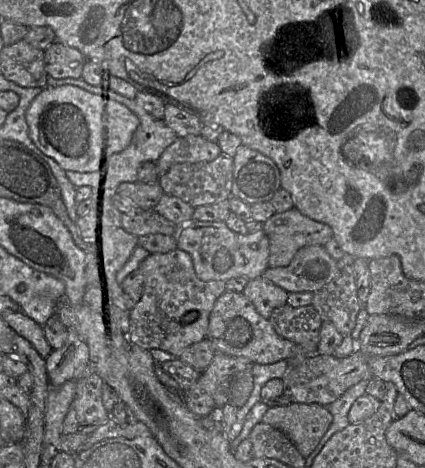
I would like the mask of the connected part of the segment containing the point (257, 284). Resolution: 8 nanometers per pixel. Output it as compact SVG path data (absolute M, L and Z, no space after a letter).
M251 279L242 292L269 319L273 311L287 304L289 293L268 279Z

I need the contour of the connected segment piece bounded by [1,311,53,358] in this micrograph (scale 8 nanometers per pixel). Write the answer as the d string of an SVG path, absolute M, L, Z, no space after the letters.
M23 311L1 316L19 335L30 341L41 356L47 358L51 354L53 349L45 336L42 325L29 318Z

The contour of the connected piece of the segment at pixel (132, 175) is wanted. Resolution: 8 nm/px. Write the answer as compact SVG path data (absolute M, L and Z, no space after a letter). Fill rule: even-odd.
M63 78L63 84L71 84L77 87L80 87L88 92L93 94L102 95L109 99L115 100L126 105L130 108L137 116L140 118L140 125L137 128L135 134L133 135L132 141L128 148L120 155L120 169L115 174L114 178L109 184L109 188L117 188L122 183L135 183L137 182L137 175L140 169L145 164L151 164L158 161L162 153L165 151L167 147L169 147L177 138L177 134L169 128L163 120L156 121L154 117L149 114L145 108L135 99L127 98L115 91L110 89L104 89L101 86L93 86L88 84L82 78L74 79L74 78Z

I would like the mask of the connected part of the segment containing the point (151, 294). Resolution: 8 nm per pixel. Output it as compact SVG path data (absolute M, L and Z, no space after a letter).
M178 248L168 253L152 253L139 270L145 275L144 292L131 311L128 338L142 348L162 350L179 358L188 347L207 338L211 313L219 297L227 291L226 282L199 279L190 254Z

